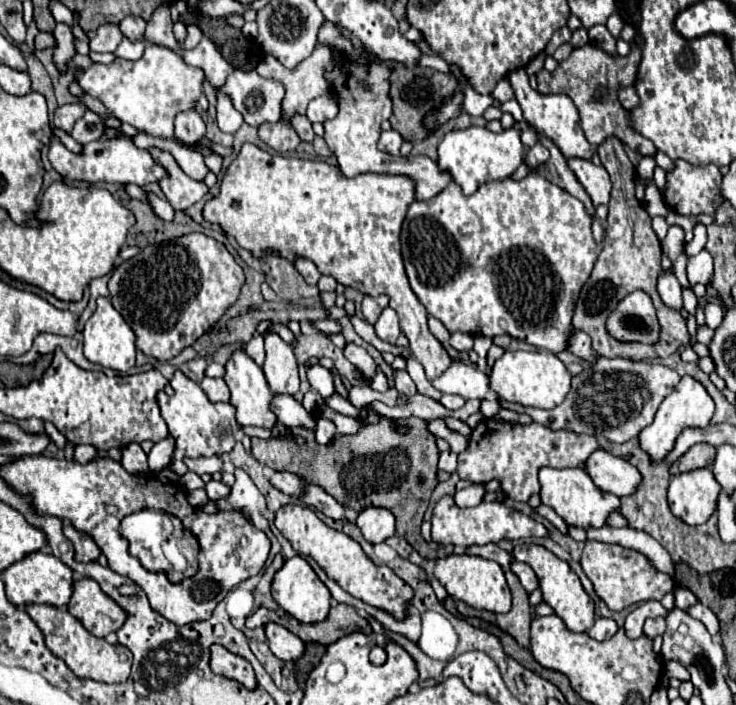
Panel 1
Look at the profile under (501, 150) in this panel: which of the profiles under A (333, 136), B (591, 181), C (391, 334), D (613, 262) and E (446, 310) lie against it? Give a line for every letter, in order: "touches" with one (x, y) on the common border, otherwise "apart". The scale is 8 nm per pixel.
A: touches (443, 172)
B: apart
C: apart
D: apart
E: touches (479, 185)

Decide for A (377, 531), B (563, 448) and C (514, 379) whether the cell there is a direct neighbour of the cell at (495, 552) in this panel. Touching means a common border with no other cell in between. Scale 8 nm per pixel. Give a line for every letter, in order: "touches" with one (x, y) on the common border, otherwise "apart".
A: apart
B: apart
C: apart

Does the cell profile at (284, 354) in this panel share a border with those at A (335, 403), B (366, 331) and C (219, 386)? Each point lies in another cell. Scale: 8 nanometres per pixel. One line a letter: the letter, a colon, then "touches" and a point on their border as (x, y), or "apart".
A: apart
B: apart
C: apart

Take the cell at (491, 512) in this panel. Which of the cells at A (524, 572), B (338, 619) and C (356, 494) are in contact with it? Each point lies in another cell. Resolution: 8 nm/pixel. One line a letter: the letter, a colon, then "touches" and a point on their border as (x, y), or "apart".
A: apart
B: apart
C: touches (445, 544)

